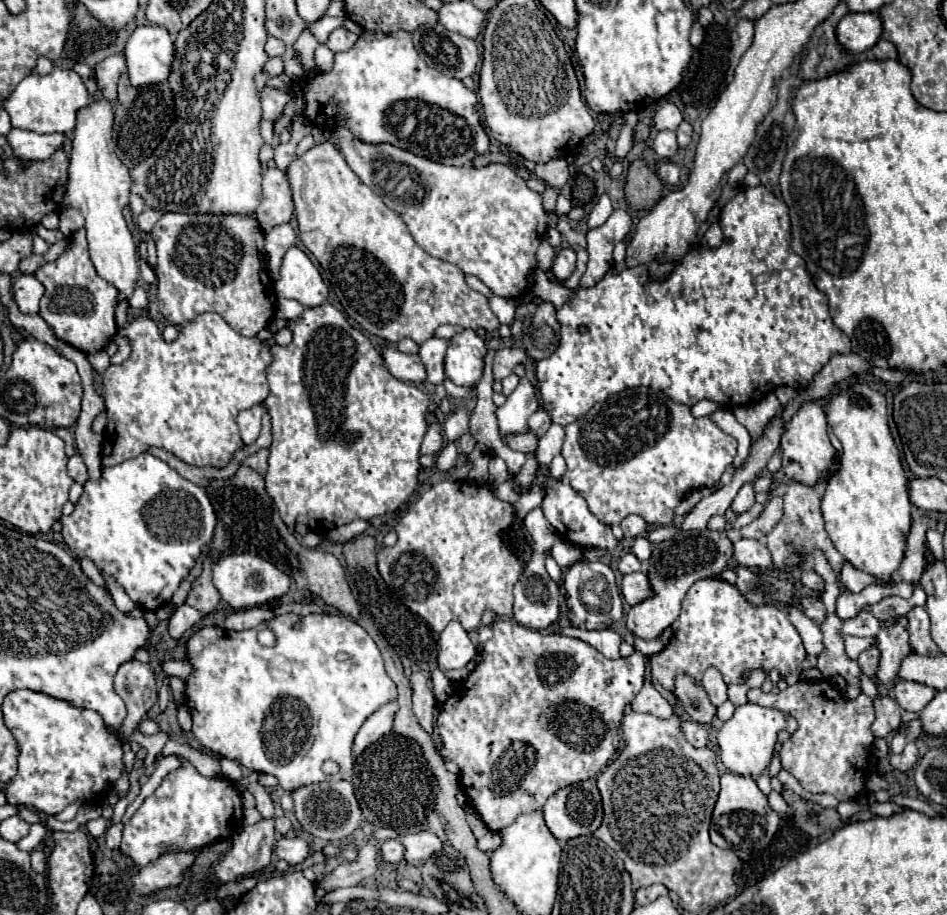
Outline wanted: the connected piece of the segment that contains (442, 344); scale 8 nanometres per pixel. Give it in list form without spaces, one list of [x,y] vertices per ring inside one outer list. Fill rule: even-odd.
[[[430,337],[426,343],[420,345],[420,359],[426,369],[426,383],[438,385],[444,381],[444,355],[446,355],[446,339]]]

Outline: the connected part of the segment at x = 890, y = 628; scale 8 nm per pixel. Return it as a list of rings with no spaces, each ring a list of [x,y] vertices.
[[[906,615],[884,621],[878,631],[878,649],[882,651],[882,657],[880,657],[876,683],[880,685],[878,691],[882,695],[888,695],[890,683],[896,679],[900,661],[910,653],[908,639],[910,633],[906,633]]]

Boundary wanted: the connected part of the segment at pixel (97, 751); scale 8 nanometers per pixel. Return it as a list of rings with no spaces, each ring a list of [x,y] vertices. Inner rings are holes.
[[[18,689],[4,697],[4,723],[18,743],[18,773],[6,783],[4,795],[10,805],[26,805],[34,811],[56,815],[74,801],[102,805],[120,779],[122,741],[106,727],[100,713],[78,709],[50,695]]]

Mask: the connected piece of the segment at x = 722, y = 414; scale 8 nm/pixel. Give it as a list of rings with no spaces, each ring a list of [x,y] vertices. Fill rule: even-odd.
[[[716,411],[710,415],[710,419],[728,435],[734,435],[736,441],[738,441],[738,455],[734,457],[734,465],[740,467],[744,463],[744,459],[748,457],[748,451],[750,451],[750,445],[752,445],[752,437],[748,433],[748,429],[738,423],[738,419],[732,415],[732,411]]]

